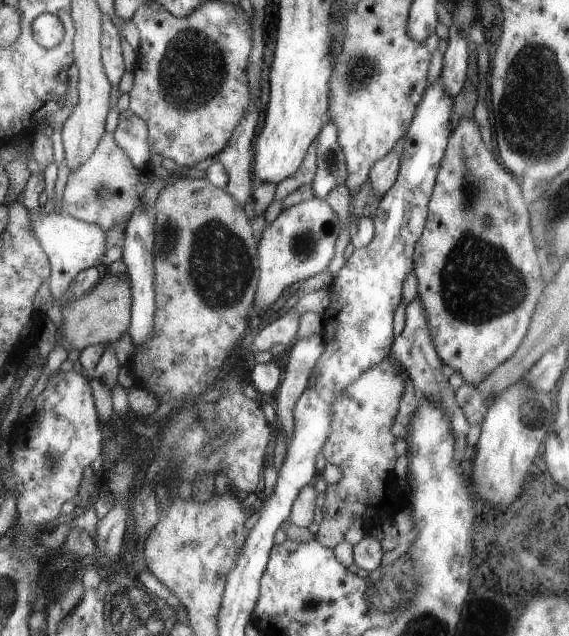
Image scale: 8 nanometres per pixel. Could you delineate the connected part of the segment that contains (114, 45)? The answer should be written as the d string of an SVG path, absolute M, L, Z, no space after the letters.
M103 16L100 23L100 58L108 82L117 87L125 69L121 58L121 35L107 16Z

